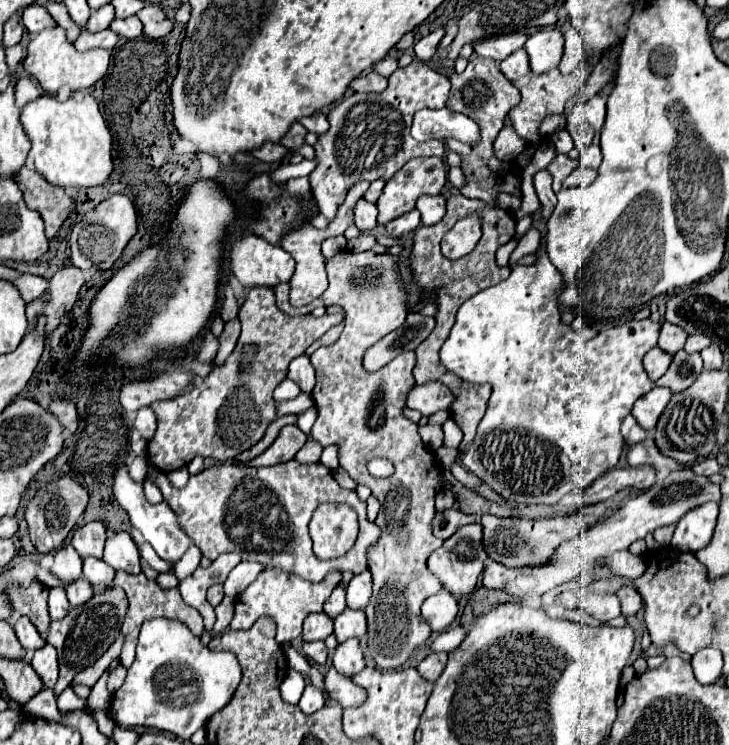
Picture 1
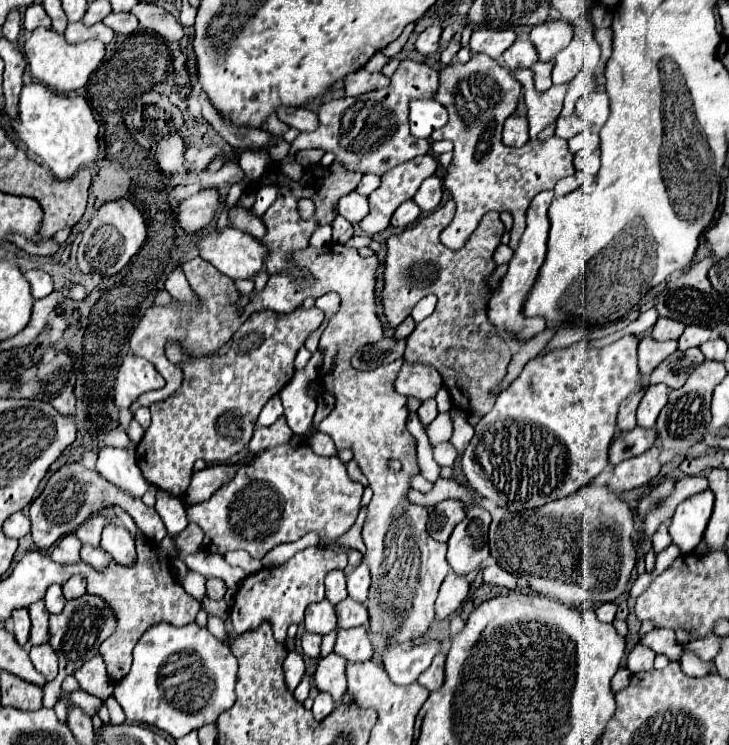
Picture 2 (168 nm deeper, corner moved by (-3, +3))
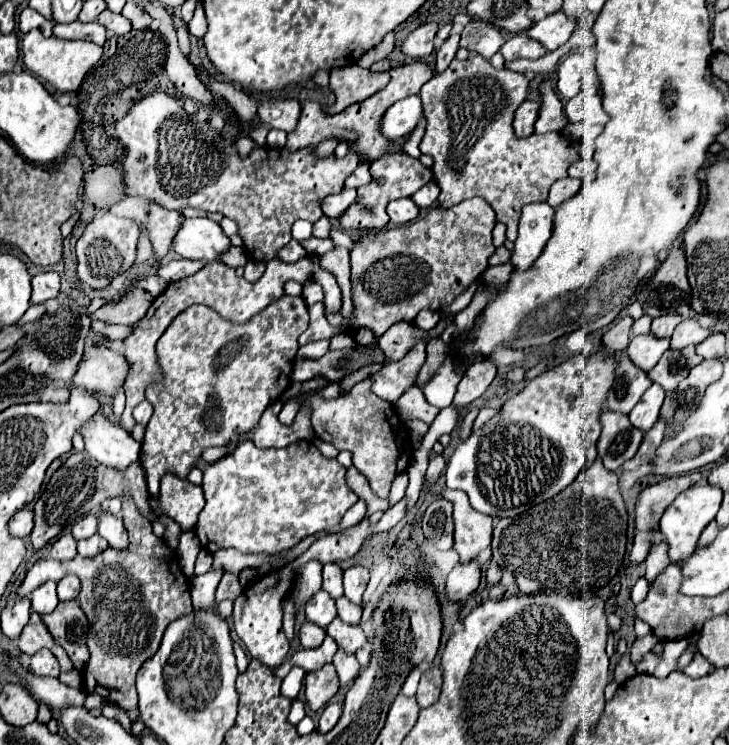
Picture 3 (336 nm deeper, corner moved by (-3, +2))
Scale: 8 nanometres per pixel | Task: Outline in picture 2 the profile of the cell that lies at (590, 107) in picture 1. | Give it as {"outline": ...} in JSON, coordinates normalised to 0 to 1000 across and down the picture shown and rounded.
{"outline":[[[819,119],[819,122],[811,122],[811,125],[800,128],[789,141],[789,152],[797,160],[824,170],[835,157],[835,133],[833,133],[830,122]]]}

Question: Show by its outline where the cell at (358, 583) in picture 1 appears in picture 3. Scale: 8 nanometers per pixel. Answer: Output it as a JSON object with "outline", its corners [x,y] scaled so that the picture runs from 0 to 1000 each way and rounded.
{"outline":[[[498,760],[476,762],[473,770],[471,770],[473,800],[476,800],[481,808],[495,811],[498,795],[501,795],[501,789],[503,789],[503,781],[506,781],[506,765],[503,765],[503,762],[498,762]]]}

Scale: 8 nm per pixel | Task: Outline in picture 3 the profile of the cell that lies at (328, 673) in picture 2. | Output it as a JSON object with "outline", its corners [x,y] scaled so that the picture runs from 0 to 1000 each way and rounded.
{"outline":[[[446,891],[435,902],[424,902],[418,907],[418,937],[427,953],[438,953],[446,948],[460,929],[465,926],[465,910],[457,891]]]}

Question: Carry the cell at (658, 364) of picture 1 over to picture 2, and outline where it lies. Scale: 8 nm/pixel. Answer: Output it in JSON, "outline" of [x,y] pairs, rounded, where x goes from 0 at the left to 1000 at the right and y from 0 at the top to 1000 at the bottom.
{"outline":[[[882,450],[874,460],[874,479],[877,479],[877,498],[882,509],[893,503],[893,498],[929,468],[929,458],[898,458],[890,450]]]}

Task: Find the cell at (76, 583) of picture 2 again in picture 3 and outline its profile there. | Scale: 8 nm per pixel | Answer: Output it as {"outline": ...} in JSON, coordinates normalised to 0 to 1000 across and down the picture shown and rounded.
{"outline":[[[89,773],[78,784],[78,800],[81,805],[103,805],[108,800],[108,789],[111,789],[111,781],[106,773]]]}

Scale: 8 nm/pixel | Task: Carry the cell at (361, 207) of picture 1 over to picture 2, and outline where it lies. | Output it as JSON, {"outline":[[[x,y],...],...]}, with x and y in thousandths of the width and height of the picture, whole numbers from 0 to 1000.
{"outline":[[[481,256],[479,262],[471,262],[462,272],[462,286],[484,302],[490,302],[492,294],[498,294],[498,289],[503,289],[503,283],[506,283],[503,267],[487,256]]]}

